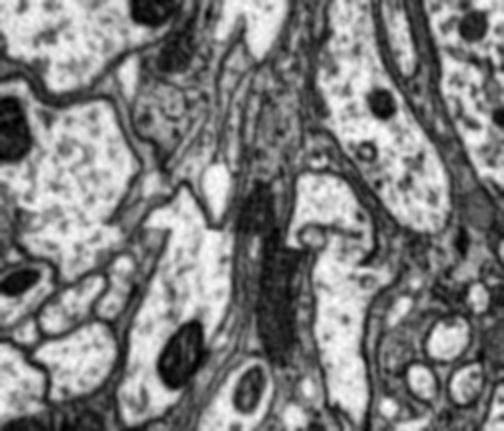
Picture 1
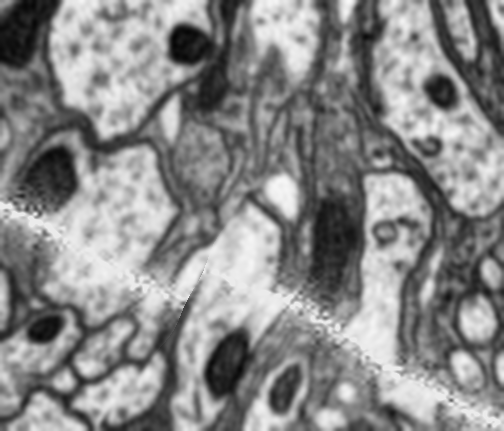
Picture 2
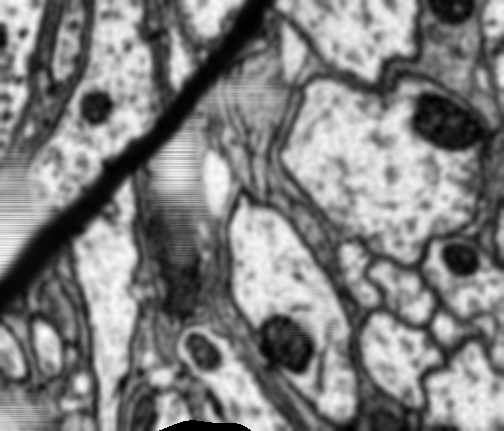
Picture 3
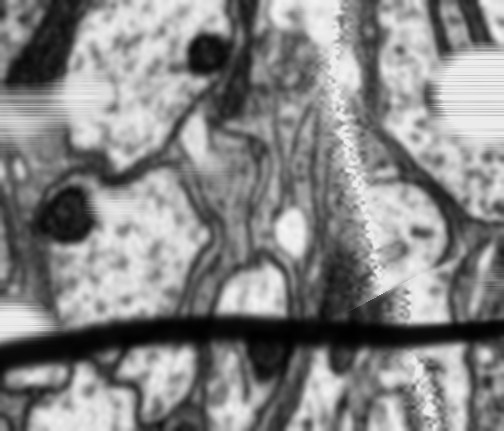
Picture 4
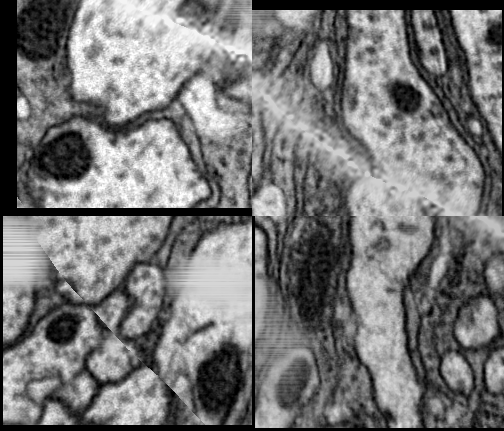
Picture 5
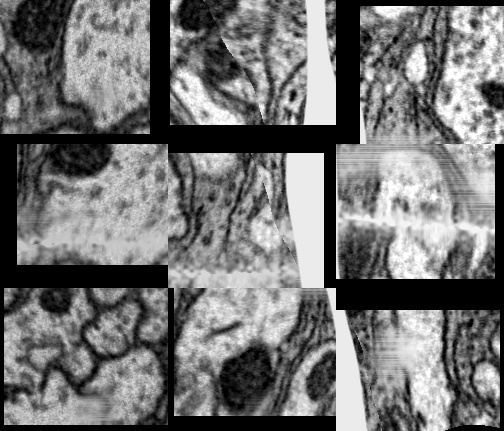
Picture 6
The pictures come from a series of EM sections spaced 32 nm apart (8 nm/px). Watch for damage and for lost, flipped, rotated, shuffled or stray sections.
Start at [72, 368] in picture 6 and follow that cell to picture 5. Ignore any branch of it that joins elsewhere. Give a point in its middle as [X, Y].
[70, 333]

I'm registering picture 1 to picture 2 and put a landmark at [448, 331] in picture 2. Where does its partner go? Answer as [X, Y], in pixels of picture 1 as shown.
[414, 345]

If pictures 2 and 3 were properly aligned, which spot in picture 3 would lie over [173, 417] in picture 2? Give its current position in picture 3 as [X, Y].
[351, 390]

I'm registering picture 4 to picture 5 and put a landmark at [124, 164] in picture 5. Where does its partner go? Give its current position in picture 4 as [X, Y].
[125, 220]

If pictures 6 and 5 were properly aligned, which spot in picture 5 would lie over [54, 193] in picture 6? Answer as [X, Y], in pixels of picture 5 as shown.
[47, 199]

